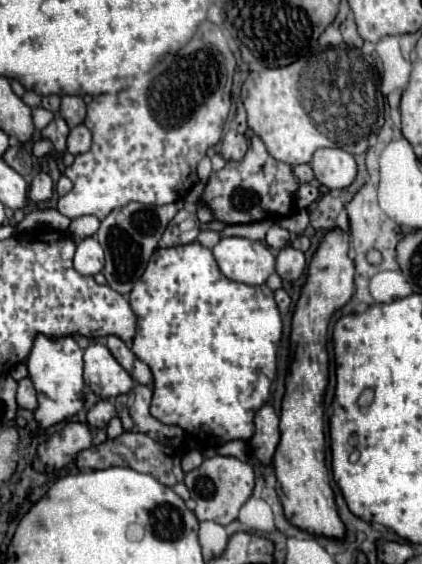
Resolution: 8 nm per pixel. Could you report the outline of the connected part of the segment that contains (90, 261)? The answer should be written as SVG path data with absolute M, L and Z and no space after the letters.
M94 236L84 238L82 242L76 244L74 268L82 276L94 276L94 274L102 272L102 268L104 268L104 250L102 250L102 246L98 246L98 240Z

